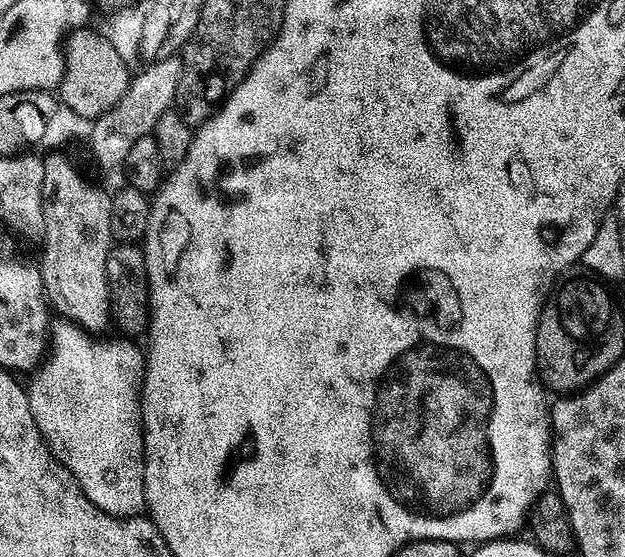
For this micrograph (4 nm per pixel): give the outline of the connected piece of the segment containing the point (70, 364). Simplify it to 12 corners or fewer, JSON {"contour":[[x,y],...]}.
{"contour":[[66,318],[27,388],[52,456],[135,518],[145,352]]}

